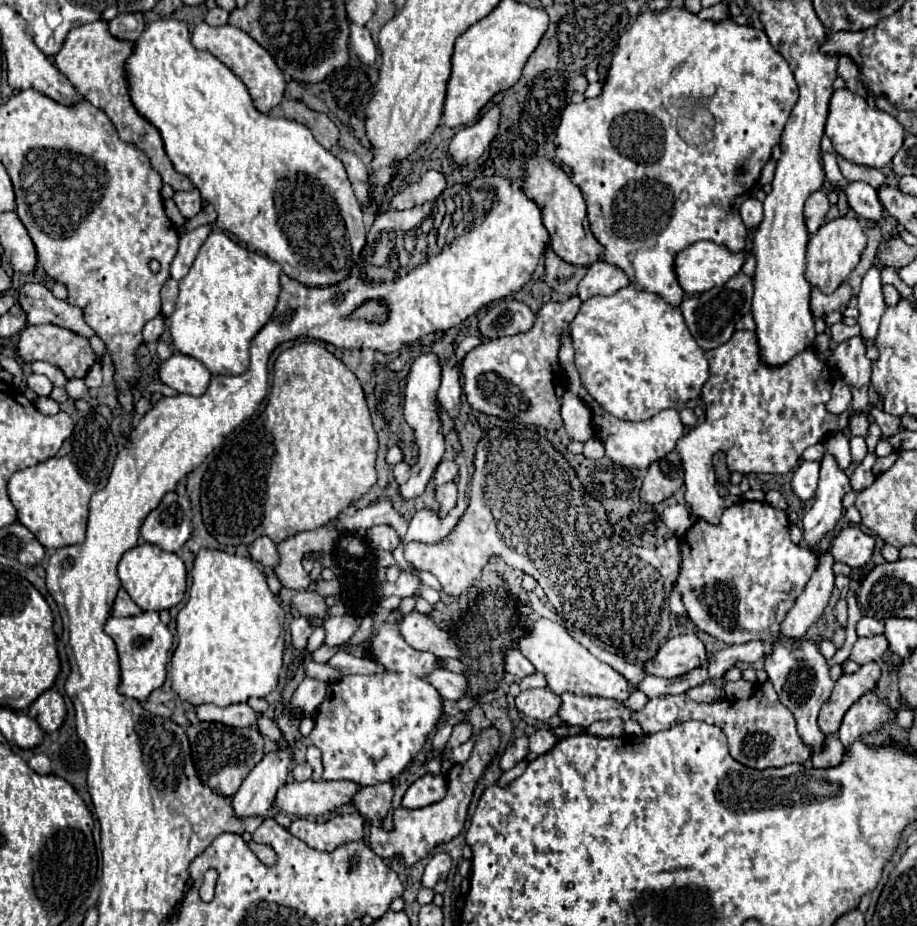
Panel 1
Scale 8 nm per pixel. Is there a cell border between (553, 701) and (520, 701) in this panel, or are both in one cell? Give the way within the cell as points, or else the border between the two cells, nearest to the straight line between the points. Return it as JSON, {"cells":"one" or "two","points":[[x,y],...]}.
{"cells":"one","points":[[524,696]]}

